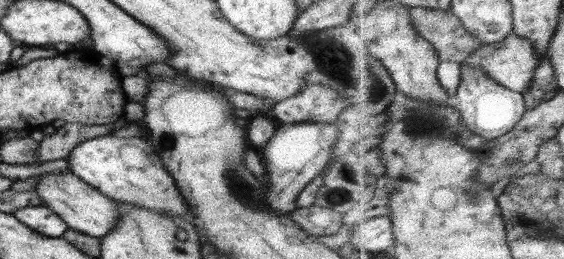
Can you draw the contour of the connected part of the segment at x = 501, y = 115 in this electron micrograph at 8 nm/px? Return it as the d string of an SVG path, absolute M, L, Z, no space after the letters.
M462 63L462 81L454 97L455 107L462 114L463 125L472 133L486 140L503 137L511 132L520 118L528 111L526 98L521 92L515 92L495 82L484 70Z

